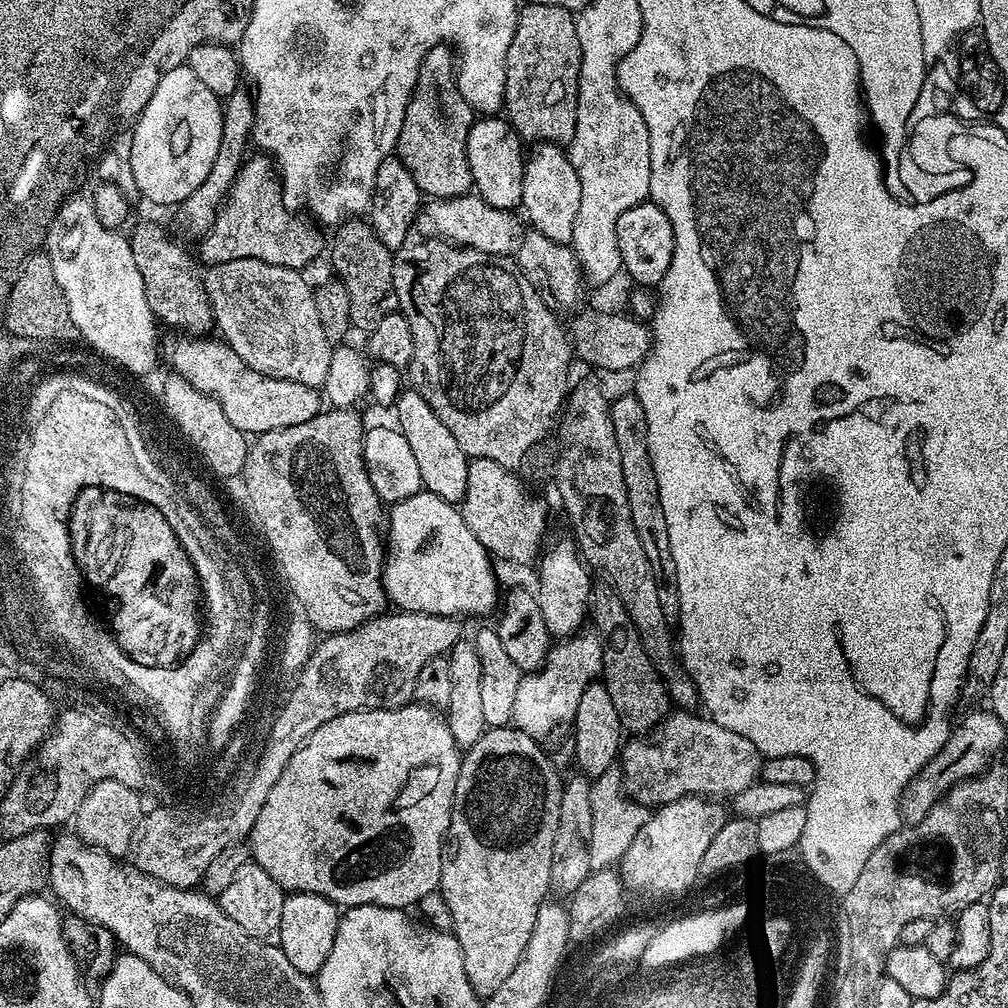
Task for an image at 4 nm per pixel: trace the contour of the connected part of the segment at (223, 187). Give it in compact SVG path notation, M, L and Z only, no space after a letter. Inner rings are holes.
M238 90L233 96L227 97L223 101L224 125L222 126L221 146L218 148L217 156L213 159L212 169L209 176L204 182L189 197L186 197L184 202L179 205L178 211L180 216L184 219L184 228L190 235L195 238L203 237L204 233L211 228L213 222L216 220L216 214L220 211L224 201L228 198L228 191L232 188L232 183L236 180L237 174L240 172L240 165L246 159L248 144L250 148L250 141L252 140L252 127L256 124L256 106L251 95L248 96L244 90Z

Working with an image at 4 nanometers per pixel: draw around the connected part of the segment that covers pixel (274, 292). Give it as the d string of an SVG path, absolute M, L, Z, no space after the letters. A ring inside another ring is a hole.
M238 258L211 265L204 272L204 285L218 332L220 328L219 335L225 344L231 346L234 354L238 354L238 358L246 362L246 366L267 376L320 388L326 378L326 370L330 370L333 345L328 343L326 333L322 331L322 318L318 318L316 294L313 285L310 286L304 281L304 275L303 271L274 266L258 258Z

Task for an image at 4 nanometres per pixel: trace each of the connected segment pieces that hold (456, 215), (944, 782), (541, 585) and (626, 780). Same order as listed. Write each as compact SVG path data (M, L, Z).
M469 194L445 200L429 199L426 204L426 216L427 212L428 220L432 223L431 231L437 237L458 244L461 248L473 248L495 256L512 256L520 247L521 217L516 217L515 211L490 206L481 196Z
M991 710L972 712L960 720L960 725L953 727L948 733L948 740L938 750L938 754L920 773L904 787L900 796L900 819L905 825L911 826L929 819L933 815L936 803L950 789L956 787L961 780L970 780L980 775L989 767L988 764L1000 752L1004 744L1006 725L1001 722Z
M573 539L552 541L545 547L538 560L540 568L538 570L538 590L536 589L538 604L541 608L546 628L553 639L567 639L575 635L583 627L583 620L587 619L590 610L590 597L592 582L590 582L591 573L583 561L583 557L576 547Z
M688 710L673 711L659 727L662 741L644 742L642 740L645 739L634 738L630 744L623 745L620 752L622 788L635 803L656 808L686 796L733 798L760 780L762 757L754 742L750 742L750 738L742 738L742 734L734 734L734 730L726 730L726 726L714 722L707 715L696 715L700 714Z

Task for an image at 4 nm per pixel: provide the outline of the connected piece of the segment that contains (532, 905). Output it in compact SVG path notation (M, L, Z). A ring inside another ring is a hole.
M515 726L502 728L489 727L473 745L463 753L458 770L458 782L454 786L454 802L450 814L450 826L444 841L444 857L442 858L442 870L440 871L439 893L443 896L446 906L450 906L450 918L452 919L451 933L455 936L458 946L462 950L462 962L466 966L466 978L470 978L470 986L476 991L476 995L487 998L510 978L514 966L522 958L526 950L526 942L530 942L530 934L534 930L534 922L538 918L538 910L545 903L547 892L552 888L551 882L551 854L553 853L554 834L558 829L559 803L562 802L562 776L553 766L549 753L544 753L539 743L529 738L522 729Z

